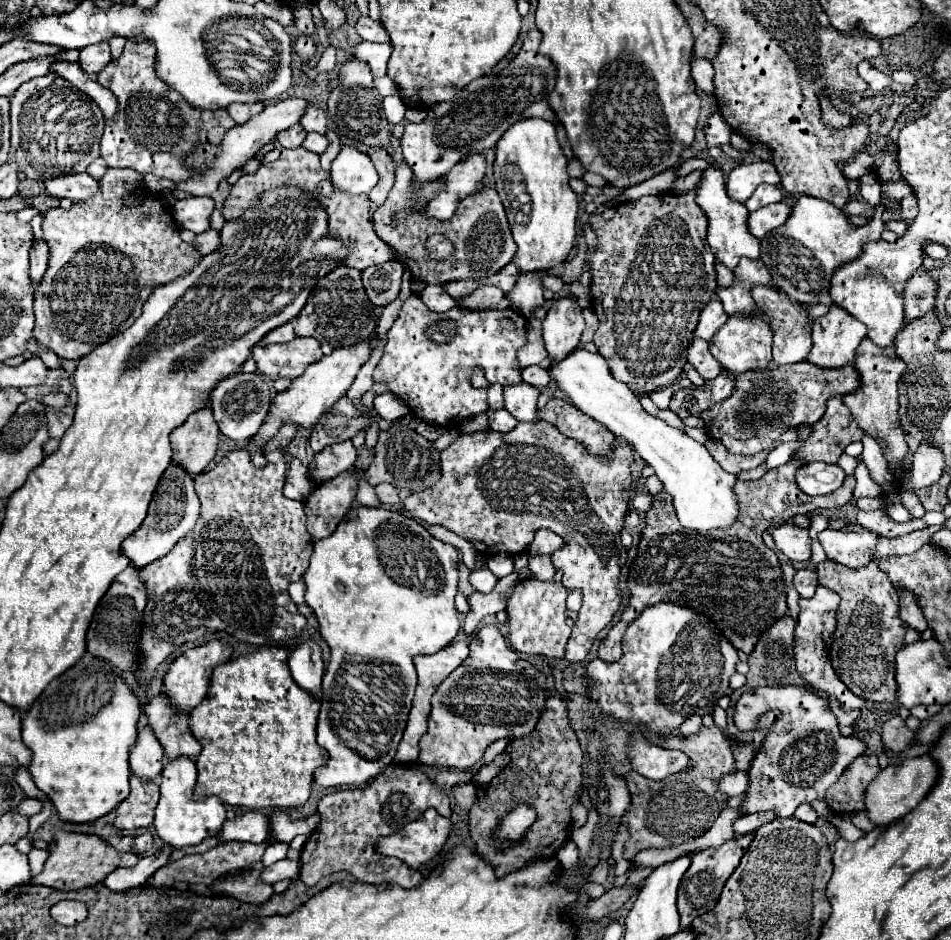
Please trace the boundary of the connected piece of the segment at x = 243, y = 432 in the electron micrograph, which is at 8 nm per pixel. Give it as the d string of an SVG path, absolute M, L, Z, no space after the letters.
M237 373L223 383L211 395L211 411L219 425L219 431L233 441L249 441L265 421L267 409L271 405L271 389L259 375Z

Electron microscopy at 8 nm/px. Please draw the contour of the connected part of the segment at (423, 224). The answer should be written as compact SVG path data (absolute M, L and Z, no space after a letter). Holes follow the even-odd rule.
M403 179L399 183L395 181L395 187L391 191L393 195L389 195L389 199L381 207L377 207L377 211L373 213L373 227L379 233L379 237L383 237L383 241L387 241L391 249L395 249L395 259L405 263L411 269L411 277L415 281L423 281L427 285L431 283L445 285L445 283L461 281L461 279L483 279L483 277L495 275L499 269L503 269L503 265L507 265L513 259L517 245L511 237L505 209L495 189L483 187L473 197L467 197L465 201L461 201L453 219L449 221L437 221L437 219L427 219L419 215L419 217L411 217L405 225L401 223L395 225L391 223L393 209L407 207L407 191L411 191L409 181L403 181ZM433 233L443 233L453 241L455 253L451 259L431 261L427 257L423 245L427 237Z

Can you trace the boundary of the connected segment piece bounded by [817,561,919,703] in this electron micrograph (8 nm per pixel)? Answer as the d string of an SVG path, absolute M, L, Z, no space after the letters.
M825 561L817 565L819 585L841 595L837 611L837 629L829 651L831 663L839 679L861 699L877 703L895 703L895 653L907 643L919 641L919 633L899 617L899 595L887 573L873 561L865 569L847 569L845 565Z

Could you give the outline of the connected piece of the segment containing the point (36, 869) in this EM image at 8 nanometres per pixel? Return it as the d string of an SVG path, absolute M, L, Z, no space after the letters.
M32 848L27 854L30 872L32 876L35 876L43 870L44 863L48 857L48 850Z

